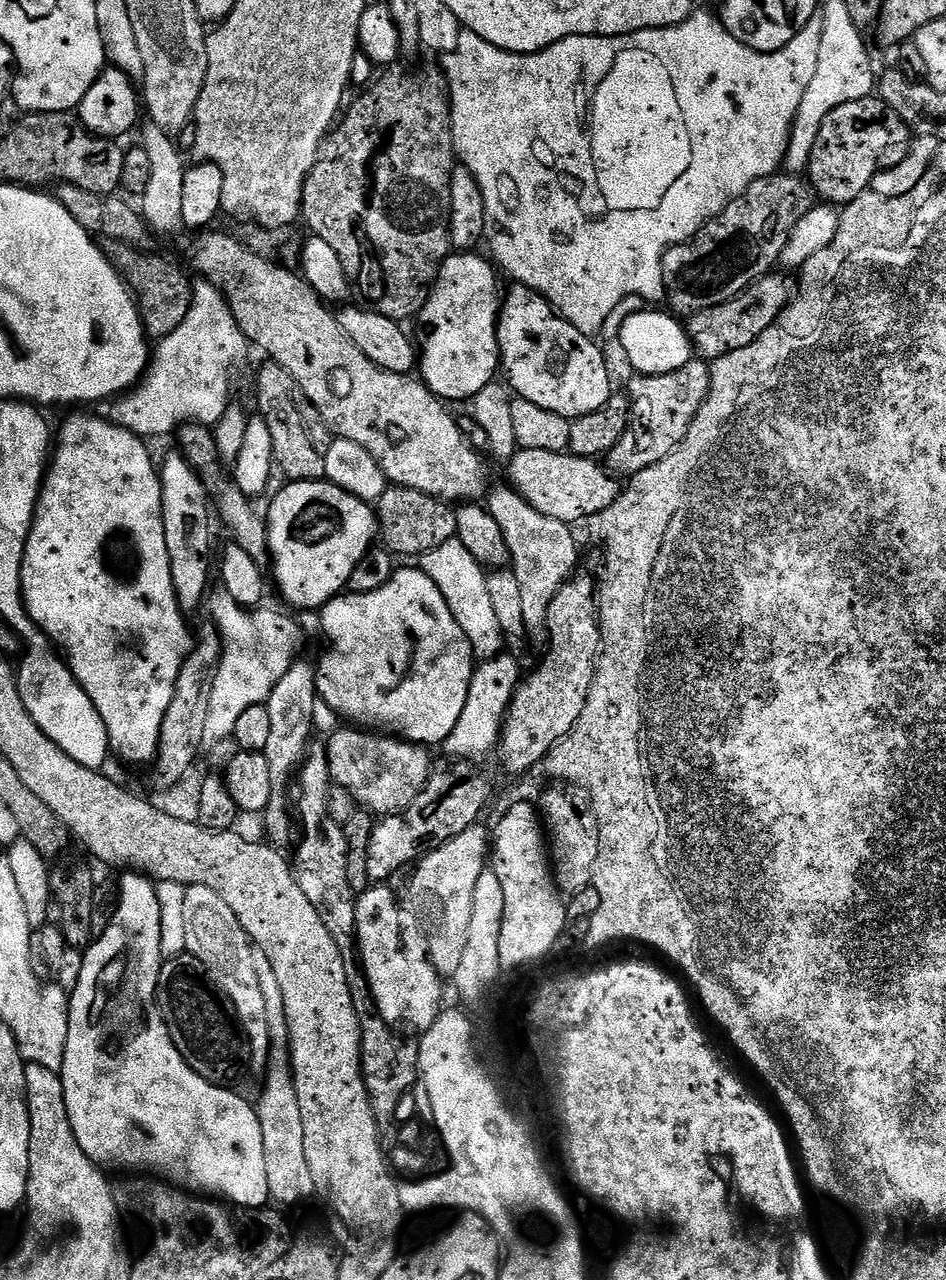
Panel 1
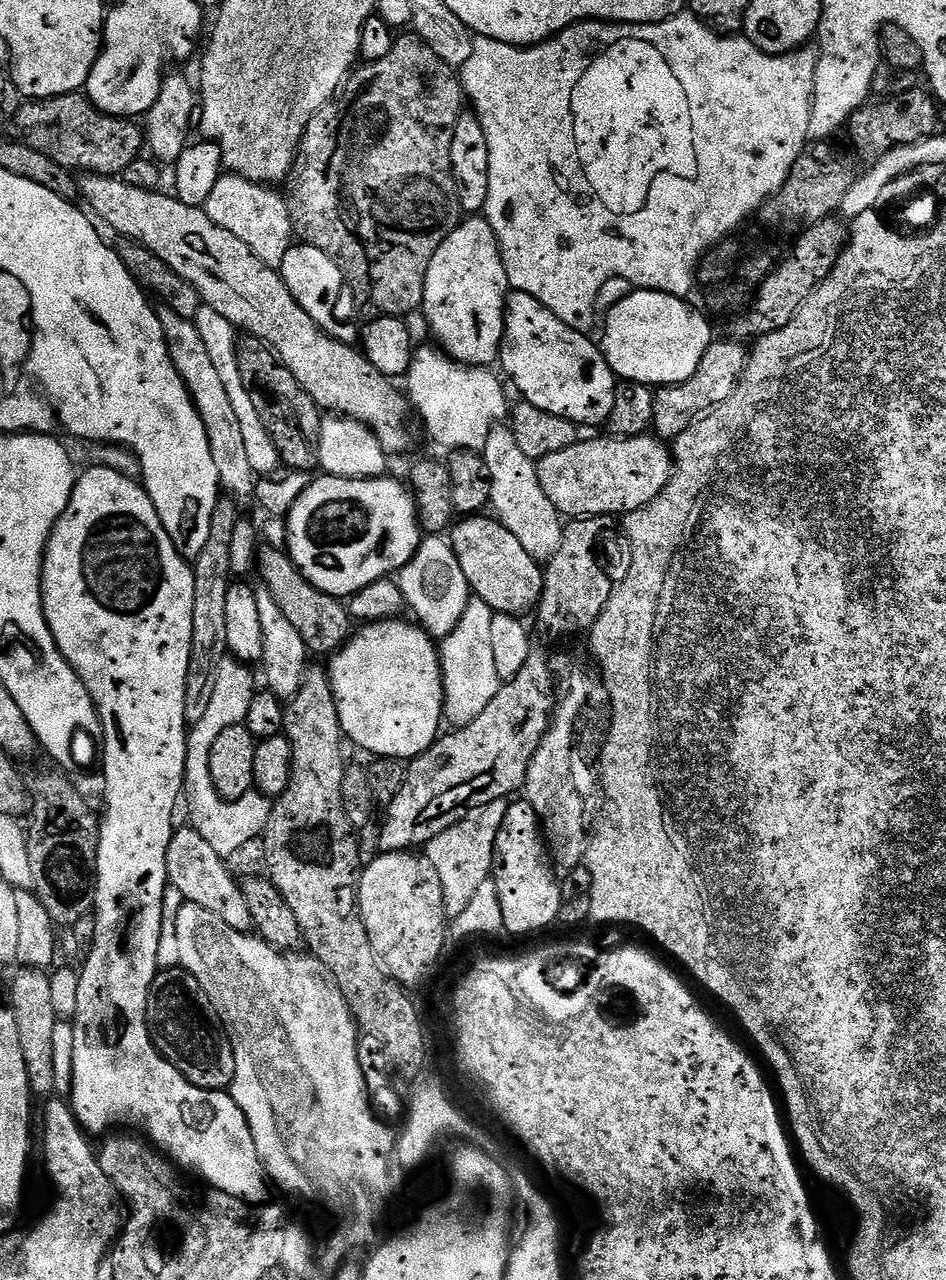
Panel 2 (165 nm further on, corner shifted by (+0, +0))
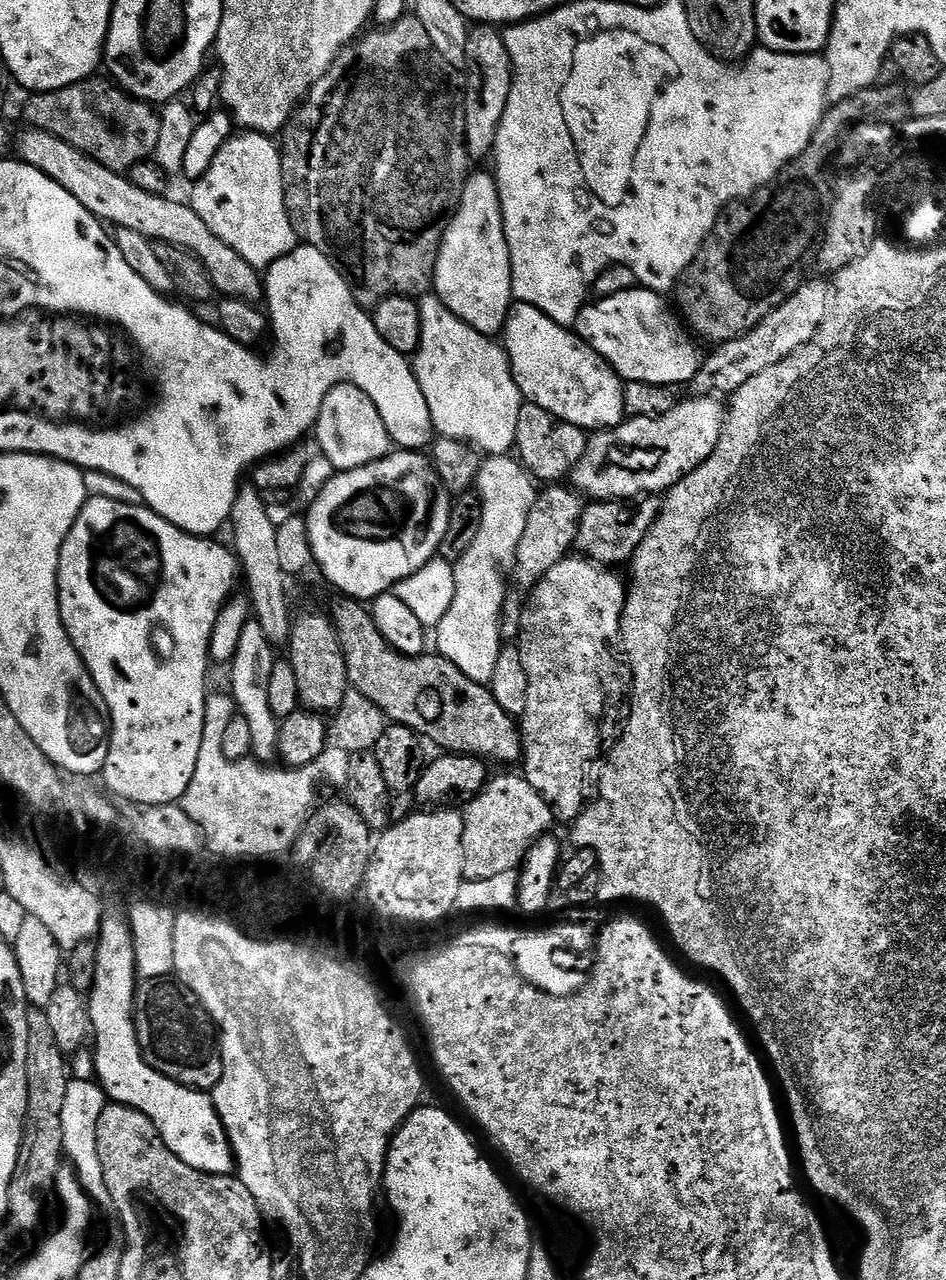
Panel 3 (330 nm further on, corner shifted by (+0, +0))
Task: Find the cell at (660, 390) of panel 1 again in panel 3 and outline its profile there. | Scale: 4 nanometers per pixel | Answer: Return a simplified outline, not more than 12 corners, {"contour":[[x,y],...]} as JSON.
{"contour":[[801,284],[752,332],[715,345],[691,391],[724,398],[810,343],[829,285]]}

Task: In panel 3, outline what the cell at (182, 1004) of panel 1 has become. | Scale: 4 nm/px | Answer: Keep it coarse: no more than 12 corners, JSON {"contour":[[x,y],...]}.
{"contour":[[136,986],[140,1052],[168,1080],[211,1093],[224,1073],[198,994]]}

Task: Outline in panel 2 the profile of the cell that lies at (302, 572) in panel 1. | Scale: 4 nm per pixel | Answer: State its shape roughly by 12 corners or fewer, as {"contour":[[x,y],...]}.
{"contour":[[320,474],[286,551],[337,598],[399,573],[422,539],[391,475]]}

